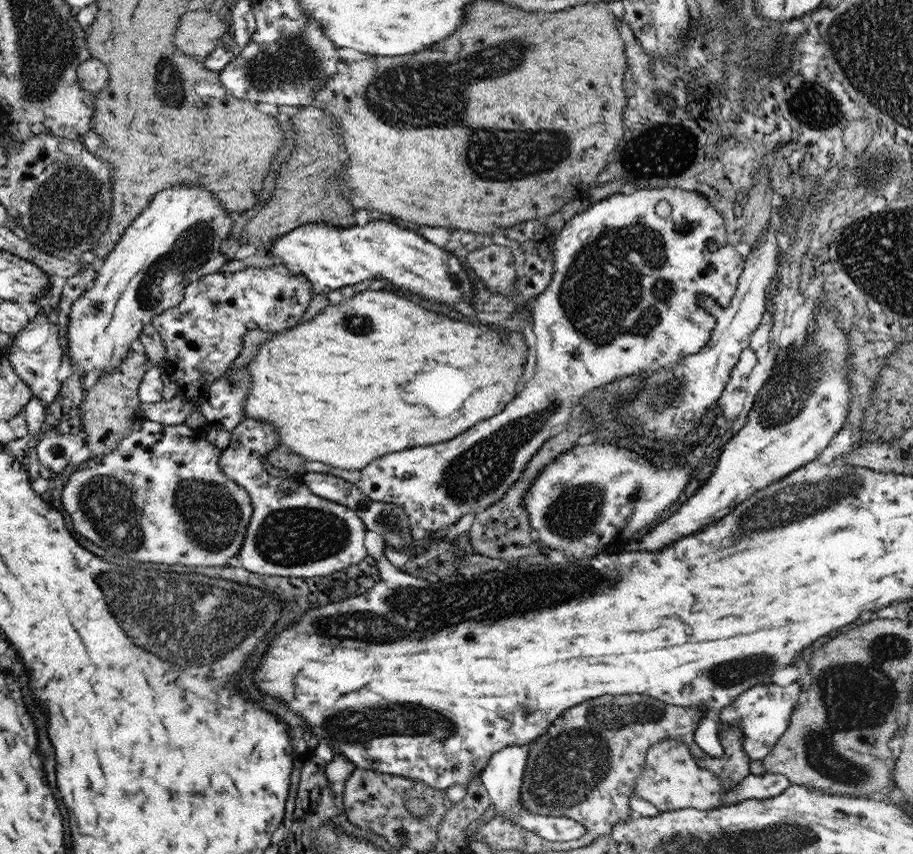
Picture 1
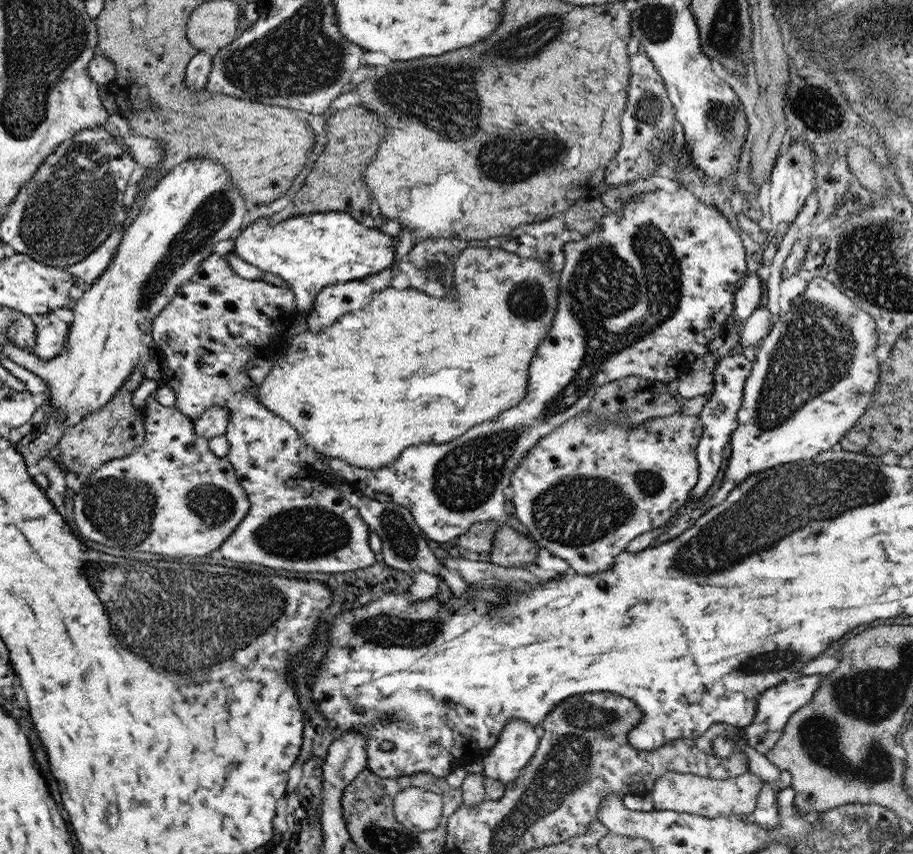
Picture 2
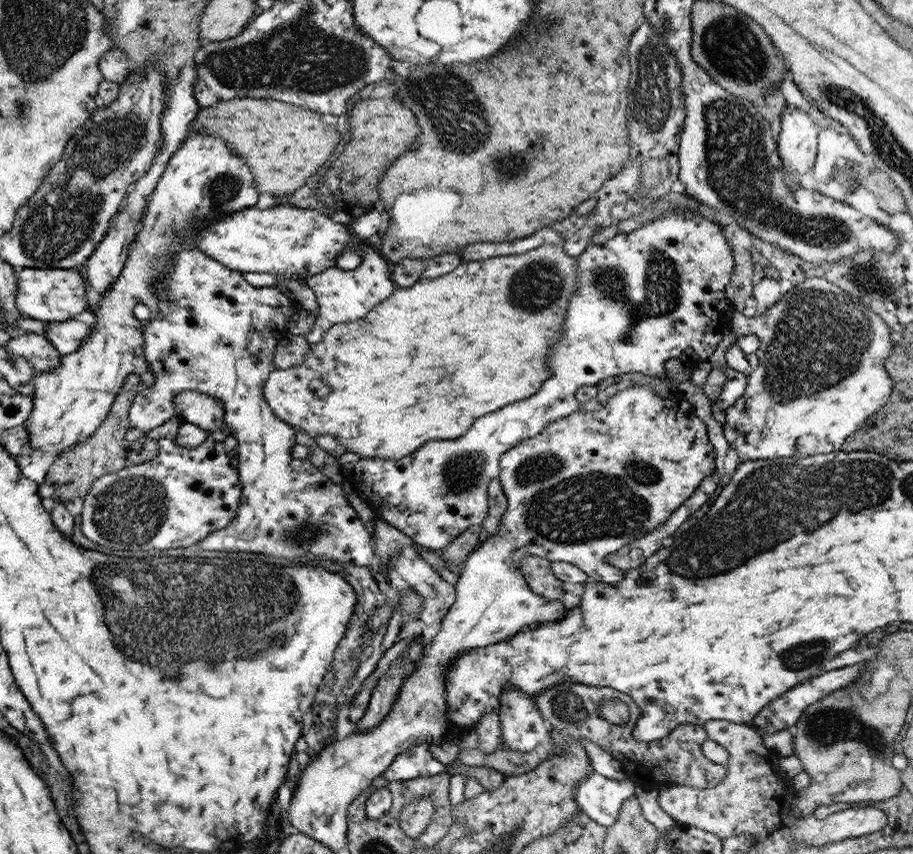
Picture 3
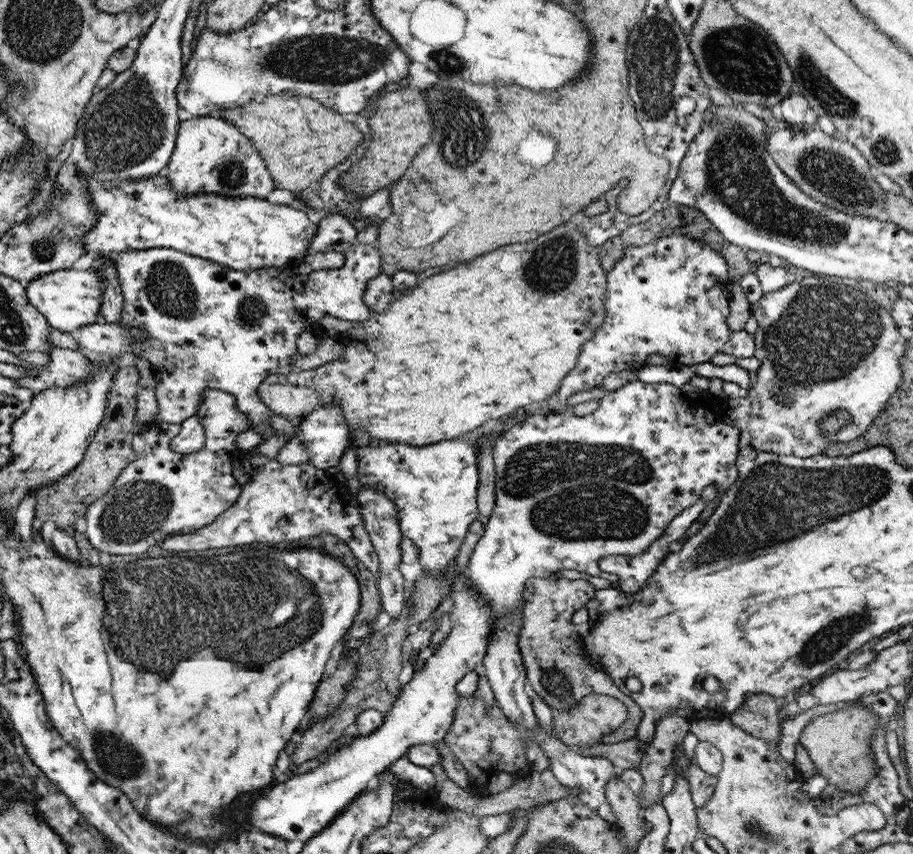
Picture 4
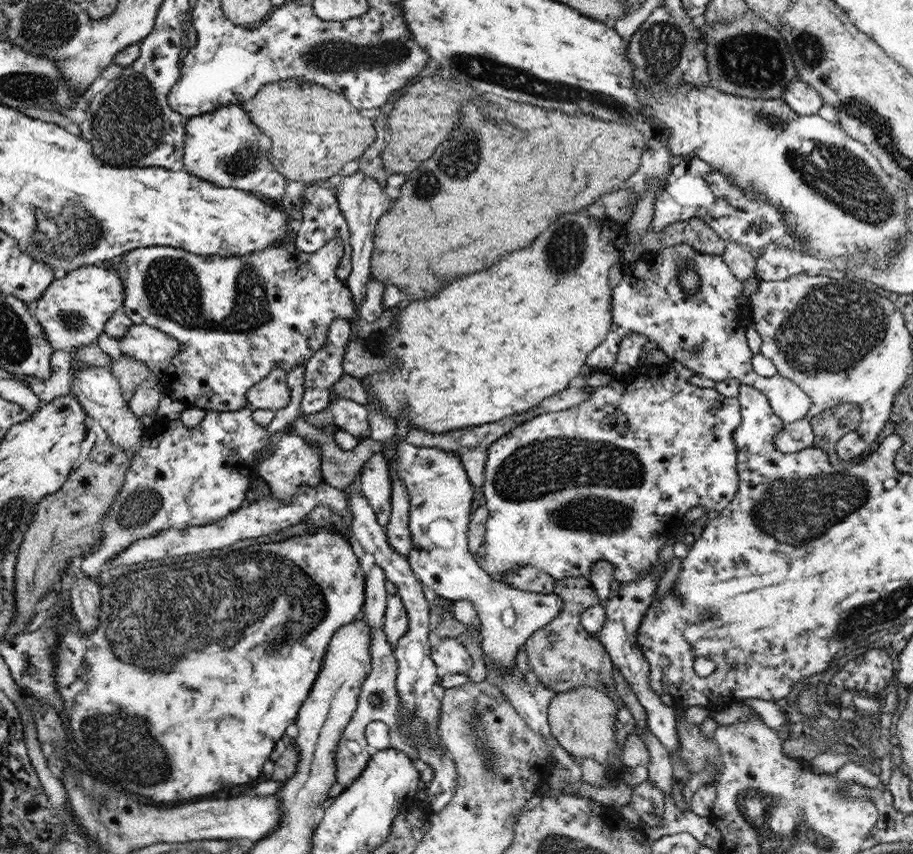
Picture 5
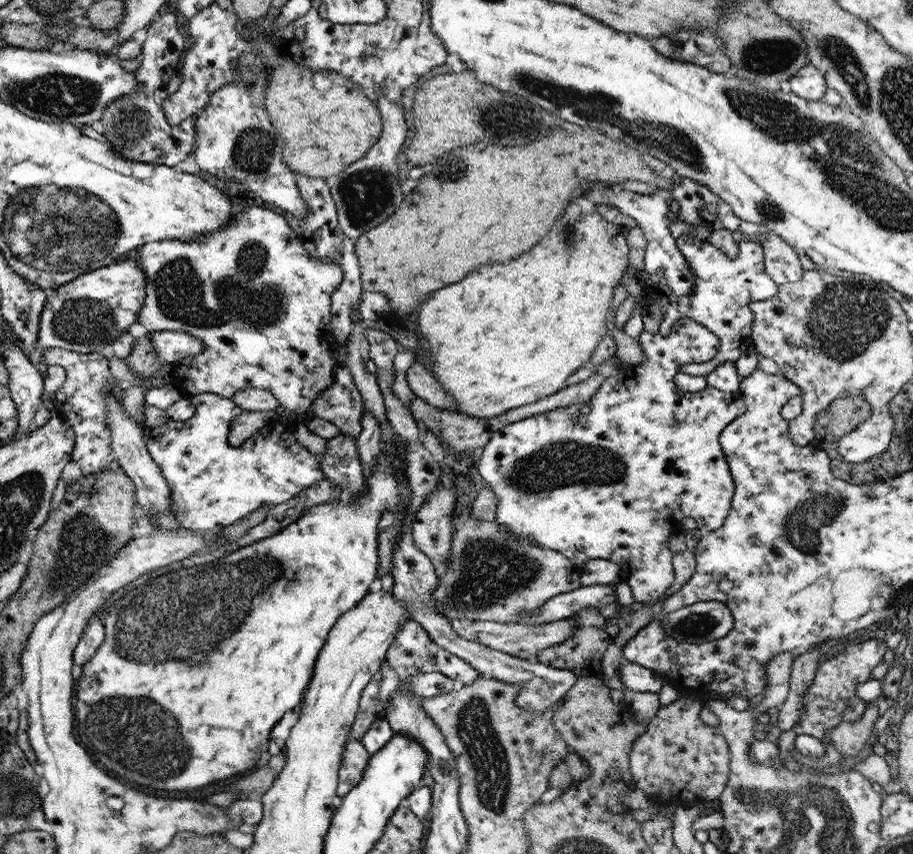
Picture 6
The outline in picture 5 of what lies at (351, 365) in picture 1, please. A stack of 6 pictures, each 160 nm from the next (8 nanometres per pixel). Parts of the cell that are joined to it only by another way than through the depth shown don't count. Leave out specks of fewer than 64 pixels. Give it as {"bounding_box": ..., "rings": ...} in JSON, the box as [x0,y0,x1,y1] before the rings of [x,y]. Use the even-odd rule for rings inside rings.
{"bounding_box":[247,212,627,434],"rings":[[[576,212],[560,215],[551,226],[532,246],[504,256],[500,264],[448,282],[438,294],[412,302],[404,312],[396,310],[398,324],[383,334],[384,356],[398,358],[402,366],[392,374],[358,377],[367,396],[374,396],[395,424],[402,408],[410,410],[412,427],[434,434],[498,422],[538,407],[581,374],[588,355],[607,338],[614,323],[606,280],[612,266],[621,262],[622,247],[627,249],[625,224]],[[275,369],[266,379],[250,389],[248,398],[247,407],[252,411],[283,409],[293,399],[293,390],[287,383],[287,372]]]}

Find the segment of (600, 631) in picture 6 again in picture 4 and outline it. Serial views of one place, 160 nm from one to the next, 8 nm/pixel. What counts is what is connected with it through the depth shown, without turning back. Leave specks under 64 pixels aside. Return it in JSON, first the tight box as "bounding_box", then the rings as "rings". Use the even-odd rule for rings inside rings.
{"bounding_box":[520,575,643,744],"rings":[[[558,575],[539,578],[534,576],[526,582],[526,592],[529,601],[523,612],[523,630],[520,631],[520,650],[523,652],[524,664],[528,669],[528,682],[534,692],[544,699],[544,702],[552,710],[564,710],[579,705],[580,699],[591,694],[604,694],[617,698],[627,708],[627,720],[623,726],[616,729],[610,736],[602,738],[603,744],[617,744],[623,741],[632,740],[637,737],[637,728],[640,724],[643,712],[640,705],[630,696],[624,694],[609,677],[608,671],[598,663],[593,663],[585,655],[585,646],[581,634],[574,630],[572,616],[579,608],[585,607],[589,600],[595,598],[595,589],[586,579],[571,580]]]}

